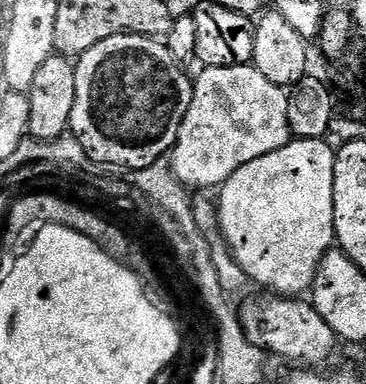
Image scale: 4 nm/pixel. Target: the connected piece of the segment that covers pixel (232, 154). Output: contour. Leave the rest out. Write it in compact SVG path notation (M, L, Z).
M251 64L247 66L206 66L199 72L201 74L195 75L194 78L190 108L182 120L182 128L178 128L178 140L176 145L173 146L170 155L171 172L179 182L188 188L194 188L194 186L213 186L213 188L219 188L223 186L226 179L234 176L234 172L238 172L238 168L250 164L250 160L258 160L258 156L266 156L270 152L282 148L290 141L292 129L288 123L288 90L278 84L270 84L270 80L266 80L266 76L262 76L262 72L258 72L255 66Z

